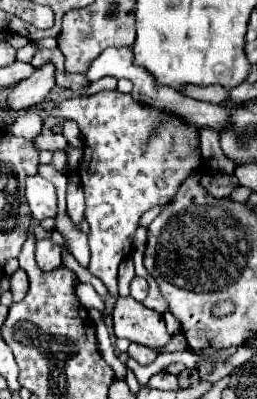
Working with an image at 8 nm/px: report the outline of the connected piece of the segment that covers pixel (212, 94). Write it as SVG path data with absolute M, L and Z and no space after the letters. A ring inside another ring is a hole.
M187 85L183 89L179 89L179 93L185 93L185 97L195 97L195 99L203 99L203 101L211 101L215 105L223 103L229 97L229 91L225 87L197 87L197 85Z

